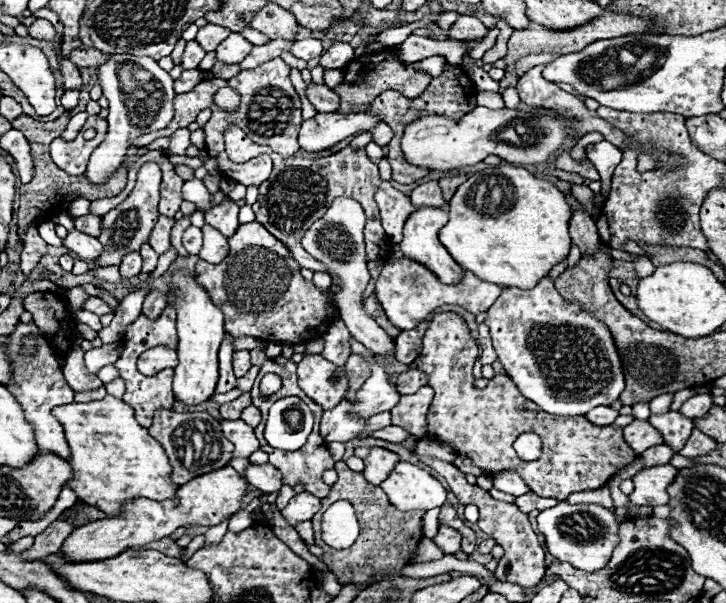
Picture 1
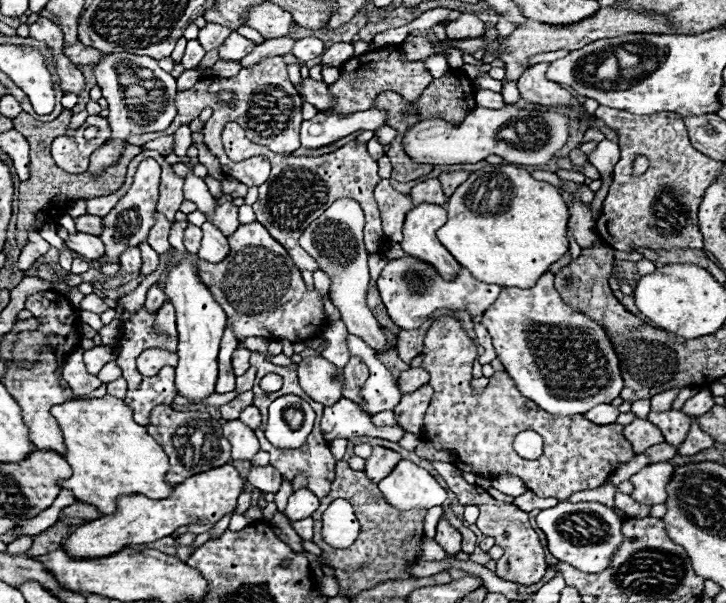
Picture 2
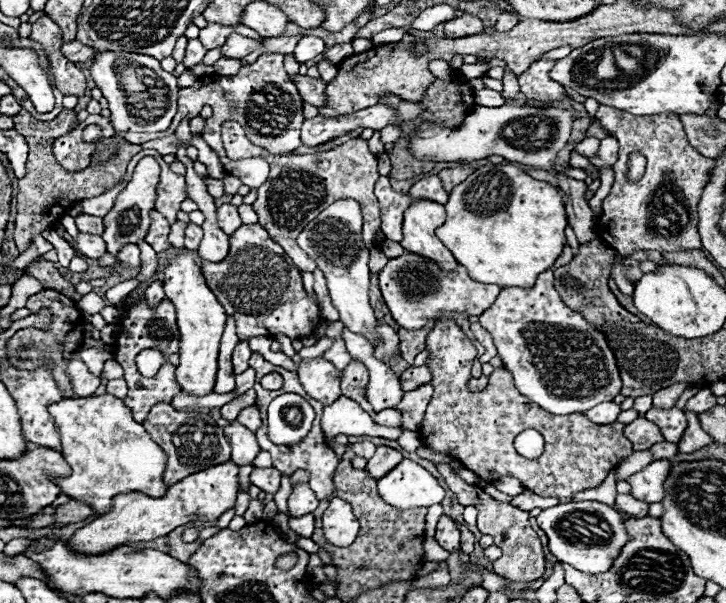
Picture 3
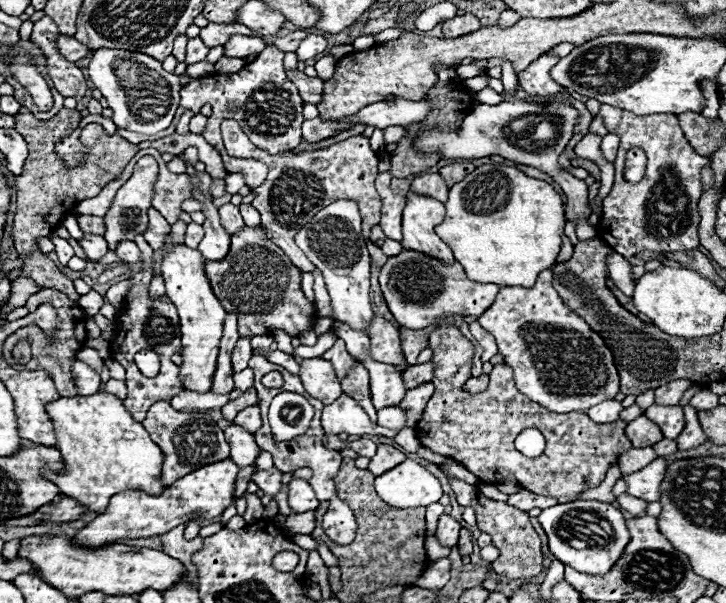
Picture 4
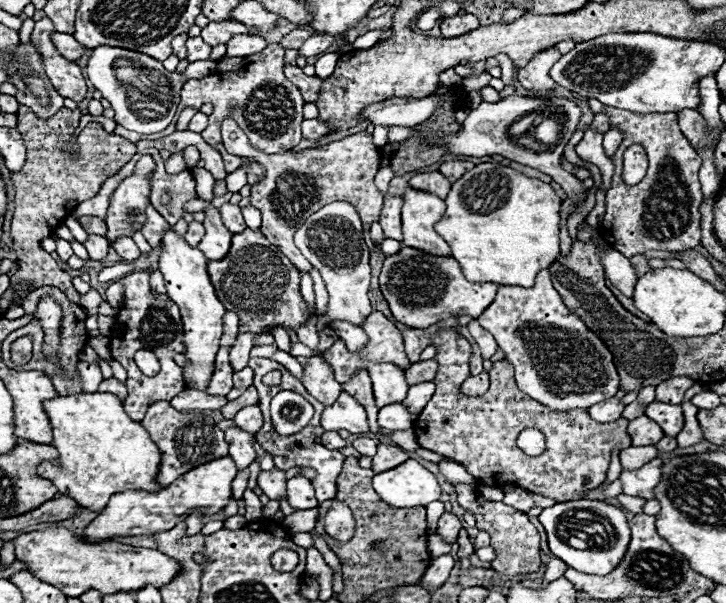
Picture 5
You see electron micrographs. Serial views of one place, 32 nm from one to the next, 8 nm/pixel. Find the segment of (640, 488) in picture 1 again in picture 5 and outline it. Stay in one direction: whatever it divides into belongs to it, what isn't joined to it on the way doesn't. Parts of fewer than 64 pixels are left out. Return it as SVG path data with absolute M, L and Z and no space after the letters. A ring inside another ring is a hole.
M654 458L638 470L622 472L620 480L624 484L624 494L638 496L644 500L654 500L654 488L662 478L662 464L664 464L662 458Z

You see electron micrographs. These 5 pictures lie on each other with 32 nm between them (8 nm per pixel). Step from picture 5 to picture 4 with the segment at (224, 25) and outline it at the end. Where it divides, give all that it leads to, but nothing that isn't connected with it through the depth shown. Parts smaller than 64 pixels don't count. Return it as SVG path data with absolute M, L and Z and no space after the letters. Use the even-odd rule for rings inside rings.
M210 22L206 28L200 30L200 40L208 46L208 48L216 48L226 44L226 40L232 34L244 34L244 36L256 36L250 28L246 28L244 24L216 24Z

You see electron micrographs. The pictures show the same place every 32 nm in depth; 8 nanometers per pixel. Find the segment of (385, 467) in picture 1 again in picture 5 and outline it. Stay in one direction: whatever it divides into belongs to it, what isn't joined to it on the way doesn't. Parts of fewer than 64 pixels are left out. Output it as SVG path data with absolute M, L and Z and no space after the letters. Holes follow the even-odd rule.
M378 444L378 452L372 458L372 470L374 472L386 472L398 464L402 464L402 460L408 458L408 452L404 452L398 446L388 446L388 444Z

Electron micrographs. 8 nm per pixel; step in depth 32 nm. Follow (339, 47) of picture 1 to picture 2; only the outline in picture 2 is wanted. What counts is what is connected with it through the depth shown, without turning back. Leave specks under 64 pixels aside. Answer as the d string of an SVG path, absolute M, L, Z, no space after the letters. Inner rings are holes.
M340 42L340 44L332 44L324 54L322 54L322 64L324 66L332 66L332 68L340 68L344 62L348 62L354 56L354 48L348 42Z

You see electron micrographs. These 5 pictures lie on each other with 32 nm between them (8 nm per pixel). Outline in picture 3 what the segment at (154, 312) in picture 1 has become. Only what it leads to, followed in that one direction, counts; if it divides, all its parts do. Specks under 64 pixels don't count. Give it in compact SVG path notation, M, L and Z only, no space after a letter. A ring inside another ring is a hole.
M156 280L148 290L146 290L146 302L150 304L150 308L154 308L154 304L162 302L166 296L164 296L164 288L162 288L162 282Z

